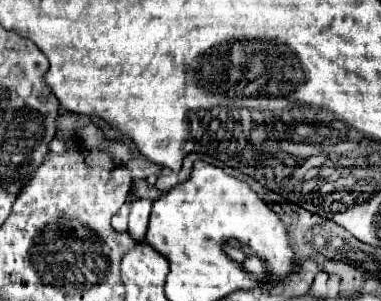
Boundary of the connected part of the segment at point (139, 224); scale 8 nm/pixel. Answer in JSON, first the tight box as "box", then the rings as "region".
{"box":[129,199,151,241],"region":[[[137,199],[131,205],[131,215],[129,215],[129,233],[143,241],[145,237],[145,229],[147,229],[147,221],[149,221],[149,213],[151,213],[151,199]]]}

